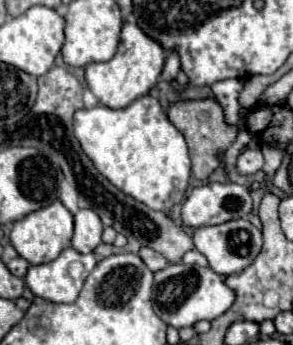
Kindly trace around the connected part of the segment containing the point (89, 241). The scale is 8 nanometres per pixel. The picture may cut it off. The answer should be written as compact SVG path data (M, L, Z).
M79 209L75 215L75 233L71 247L79 253L91 253L101 243L103 223L99 215L91 209Z

